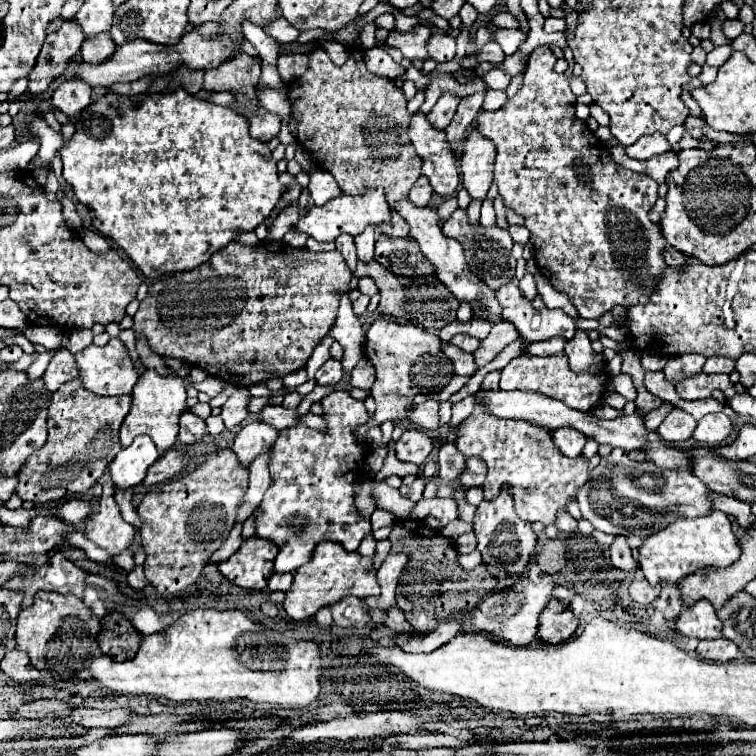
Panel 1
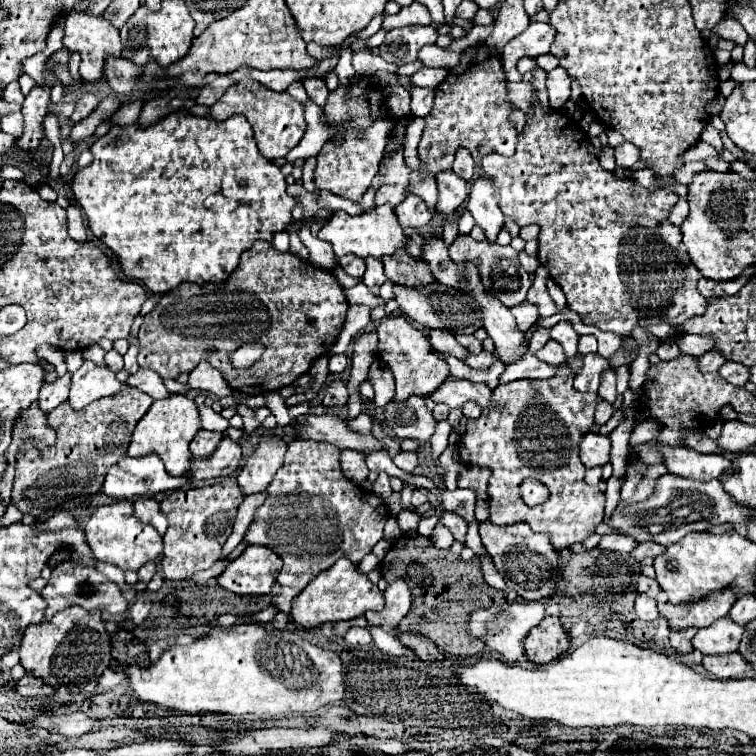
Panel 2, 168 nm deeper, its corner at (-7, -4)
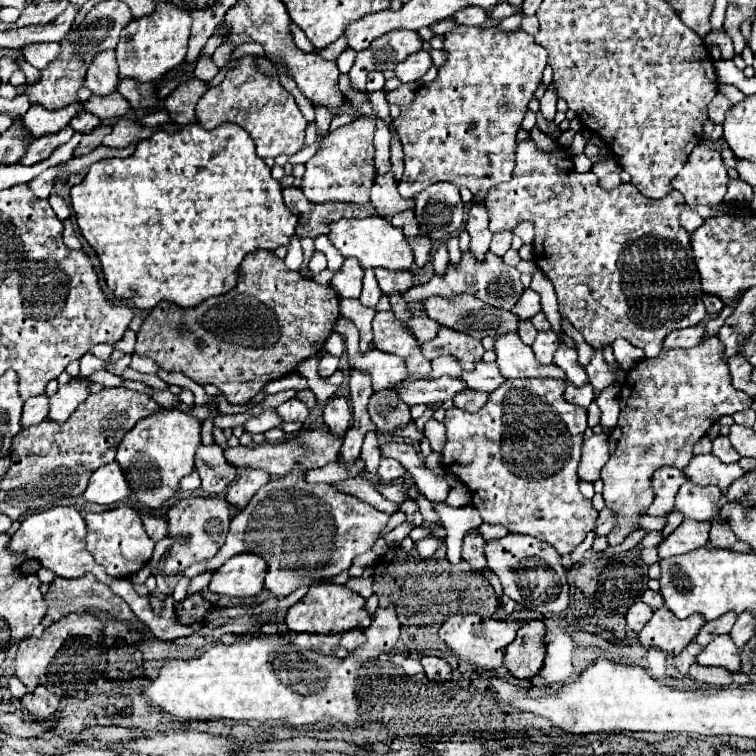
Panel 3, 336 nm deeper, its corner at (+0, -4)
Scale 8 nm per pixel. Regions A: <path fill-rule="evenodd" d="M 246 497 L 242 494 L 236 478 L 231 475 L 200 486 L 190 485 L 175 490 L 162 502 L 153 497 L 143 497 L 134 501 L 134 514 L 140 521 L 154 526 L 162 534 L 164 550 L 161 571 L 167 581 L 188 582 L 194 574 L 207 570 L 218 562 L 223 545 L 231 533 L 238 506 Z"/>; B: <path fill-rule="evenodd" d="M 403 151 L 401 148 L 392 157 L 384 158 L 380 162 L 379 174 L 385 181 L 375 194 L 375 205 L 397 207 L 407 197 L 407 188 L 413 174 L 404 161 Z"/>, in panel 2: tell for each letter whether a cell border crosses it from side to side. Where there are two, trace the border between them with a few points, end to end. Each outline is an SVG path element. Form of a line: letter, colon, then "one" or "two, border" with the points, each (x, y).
A: two, border (160, 502), (160, 511), (167, 520), (164, 535)
B: one

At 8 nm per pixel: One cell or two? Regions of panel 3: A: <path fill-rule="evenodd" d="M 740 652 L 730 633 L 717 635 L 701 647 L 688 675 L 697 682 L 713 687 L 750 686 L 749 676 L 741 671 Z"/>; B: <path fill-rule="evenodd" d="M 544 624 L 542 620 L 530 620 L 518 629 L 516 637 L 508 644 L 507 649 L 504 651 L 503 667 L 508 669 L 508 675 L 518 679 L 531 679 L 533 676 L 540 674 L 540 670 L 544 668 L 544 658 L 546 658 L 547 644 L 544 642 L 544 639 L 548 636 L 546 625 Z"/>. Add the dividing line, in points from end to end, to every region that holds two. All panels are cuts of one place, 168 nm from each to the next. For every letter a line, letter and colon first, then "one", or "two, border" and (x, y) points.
A: two, border (696, 663), (720, 665), (731, 671), (740, 671)
B: one

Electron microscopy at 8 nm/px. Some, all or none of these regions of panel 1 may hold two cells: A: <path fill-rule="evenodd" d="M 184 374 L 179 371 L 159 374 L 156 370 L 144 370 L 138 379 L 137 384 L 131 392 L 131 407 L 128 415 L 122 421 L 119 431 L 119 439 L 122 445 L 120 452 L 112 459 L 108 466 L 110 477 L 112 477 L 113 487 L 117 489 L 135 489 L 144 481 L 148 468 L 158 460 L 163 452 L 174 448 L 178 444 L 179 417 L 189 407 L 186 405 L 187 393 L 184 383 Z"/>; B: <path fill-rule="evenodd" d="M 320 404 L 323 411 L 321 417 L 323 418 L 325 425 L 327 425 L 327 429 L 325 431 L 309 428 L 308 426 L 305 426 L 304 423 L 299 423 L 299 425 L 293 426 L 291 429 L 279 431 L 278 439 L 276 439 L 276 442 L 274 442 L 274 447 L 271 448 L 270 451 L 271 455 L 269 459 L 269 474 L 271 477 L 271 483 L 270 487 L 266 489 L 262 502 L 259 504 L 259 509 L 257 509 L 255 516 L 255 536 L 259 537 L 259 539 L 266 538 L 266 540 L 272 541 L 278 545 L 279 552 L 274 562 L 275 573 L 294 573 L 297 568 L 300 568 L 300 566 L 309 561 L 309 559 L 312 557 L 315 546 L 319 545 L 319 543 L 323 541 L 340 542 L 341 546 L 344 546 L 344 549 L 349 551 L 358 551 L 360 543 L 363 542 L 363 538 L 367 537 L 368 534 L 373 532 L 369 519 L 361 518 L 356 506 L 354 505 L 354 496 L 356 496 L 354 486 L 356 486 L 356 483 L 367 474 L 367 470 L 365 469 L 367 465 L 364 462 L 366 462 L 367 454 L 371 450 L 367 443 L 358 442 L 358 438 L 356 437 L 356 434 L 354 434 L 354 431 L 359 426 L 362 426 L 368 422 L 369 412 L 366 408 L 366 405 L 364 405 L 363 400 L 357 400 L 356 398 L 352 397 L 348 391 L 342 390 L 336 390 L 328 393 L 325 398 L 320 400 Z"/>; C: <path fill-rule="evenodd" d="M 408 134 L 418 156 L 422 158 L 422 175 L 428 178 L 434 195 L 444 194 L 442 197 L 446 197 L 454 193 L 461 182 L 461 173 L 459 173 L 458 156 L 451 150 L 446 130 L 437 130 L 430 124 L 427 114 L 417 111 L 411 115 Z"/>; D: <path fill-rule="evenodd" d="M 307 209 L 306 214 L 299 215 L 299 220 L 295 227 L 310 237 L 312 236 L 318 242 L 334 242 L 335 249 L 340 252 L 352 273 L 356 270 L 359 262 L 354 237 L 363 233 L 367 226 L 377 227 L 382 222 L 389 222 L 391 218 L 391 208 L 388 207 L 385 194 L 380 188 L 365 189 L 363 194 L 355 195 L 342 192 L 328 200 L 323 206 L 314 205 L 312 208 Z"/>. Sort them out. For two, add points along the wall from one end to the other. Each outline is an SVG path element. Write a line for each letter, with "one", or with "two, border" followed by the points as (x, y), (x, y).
A: two, border (123, 447), (127, 446), (138, 435), (145, 434), (161, 454)
B: one
C: one
D: two, border (353, 237), (344, 232), (334, 242)

